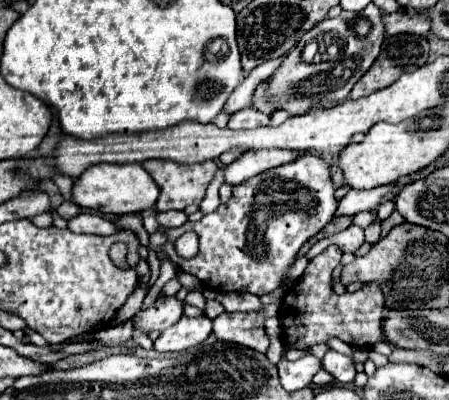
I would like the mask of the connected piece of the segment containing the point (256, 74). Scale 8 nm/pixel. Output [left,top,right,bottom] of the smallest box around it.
[222,58,282,114]

